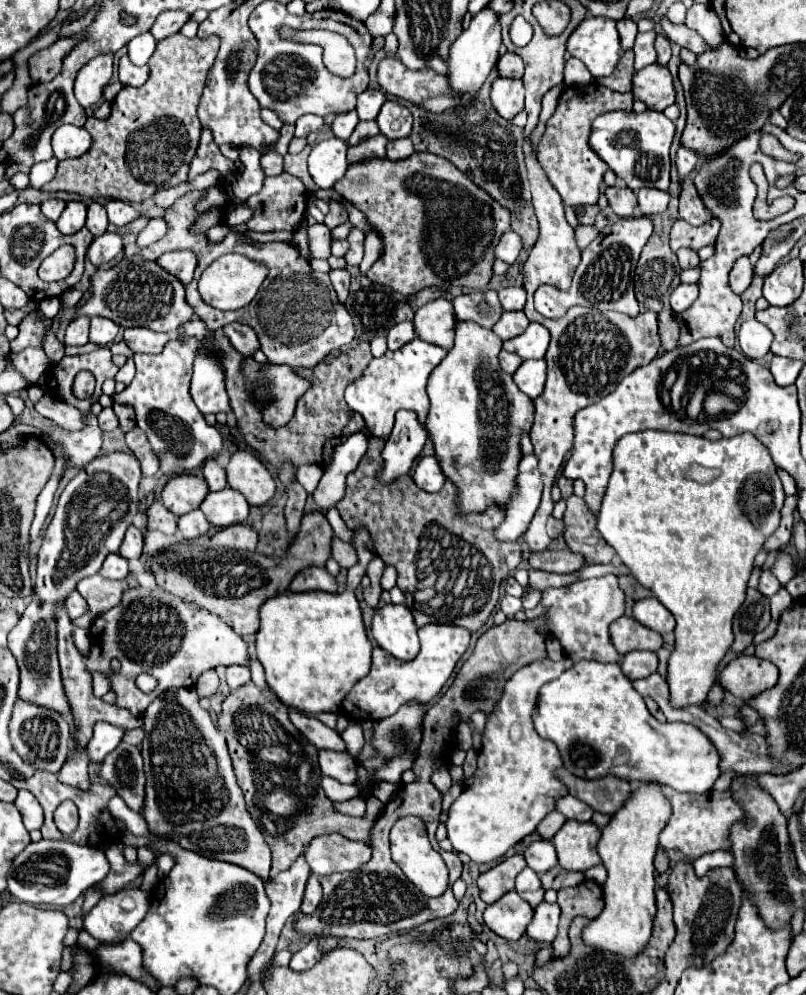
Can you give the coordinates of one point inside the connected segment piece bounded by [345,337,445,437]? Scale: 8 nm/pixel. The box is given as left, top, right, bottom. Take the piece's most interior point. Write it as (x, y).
(396, 380)

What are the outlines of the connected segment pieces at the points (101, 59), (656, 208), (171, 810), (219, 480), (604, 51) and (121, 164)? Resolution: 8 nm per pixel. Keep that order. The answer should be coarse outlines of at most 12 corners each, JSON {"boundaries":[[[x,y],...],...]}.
{"boundaries":[[[113,53],[97,55],[79,69],[75,97],[95,105],[113,71]],[[639,189],[639,211],[663,213],[669,193],[661,189]],[[195,687],[143,713],[143,817],[269,881],[225,735]],[[207,459],[203,477],[211,491],[221,491],[227,485],[225,469]],[[587,17],[567,51],[589,73],[611,75],[619,57],[615,21]],[[219,39],[157,43],[89,153],[41,191],[131,205],[175,187],[199,145]]]}

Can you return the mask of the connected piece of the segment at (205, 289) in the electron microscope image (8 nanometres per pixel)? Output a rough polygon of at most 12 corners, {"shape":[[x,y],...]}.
{"shape":[[225,254],[199,279],[205,303],[221,311],[249,305],[268,269]]}

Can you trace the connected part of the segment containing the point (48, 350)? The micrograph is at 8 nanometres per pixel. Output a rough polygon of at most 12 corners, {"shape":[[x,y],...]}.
{"shape":[[43,319],[47,327],[43,349],[50,364],[65,355],[65,345],[51,331],[51,319]]}

